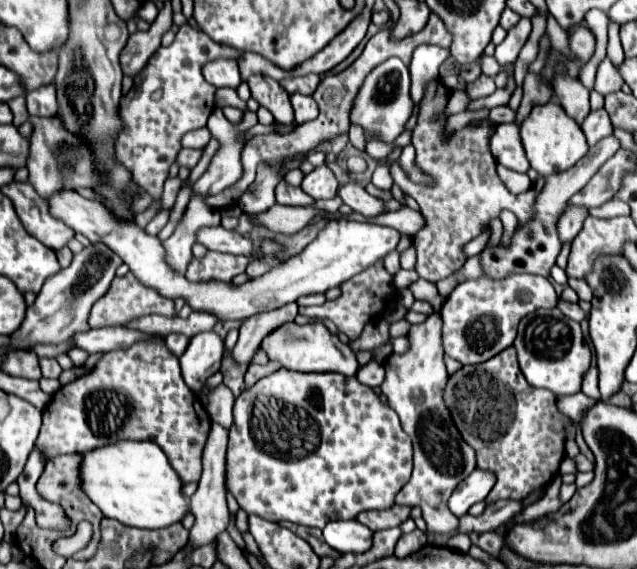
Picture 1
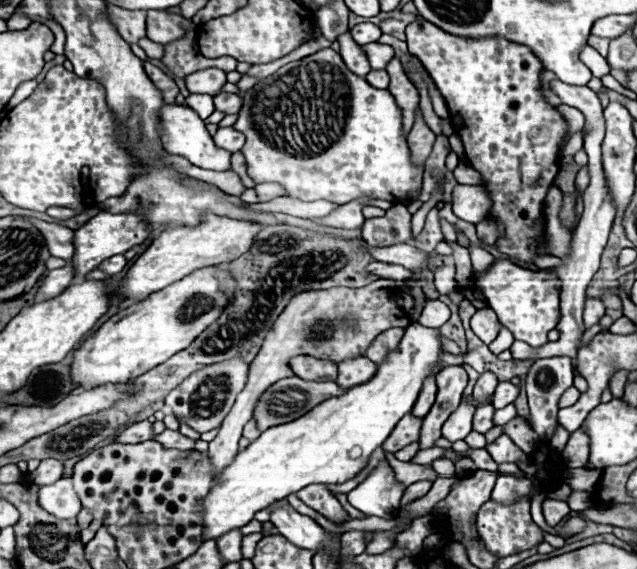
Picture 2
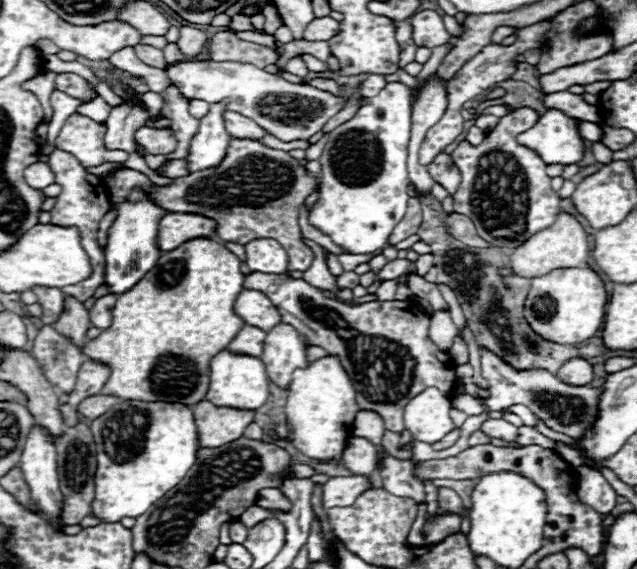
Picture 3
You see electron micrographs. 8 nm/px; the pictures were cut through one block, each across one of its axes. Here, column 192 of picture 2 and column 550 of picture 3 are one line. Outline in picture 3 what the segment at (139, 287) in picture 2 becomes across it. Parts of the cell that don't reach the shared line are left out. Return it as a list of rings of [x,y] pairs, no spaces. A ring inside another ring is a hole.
[[[560,212],[556,216],[556,222],[548,230],[536,232],[532,238],[528,238],[528,242],[524,242],[524,246],[518,246],[510,254],[512,268],[516,270],[516,274],[524,274],[528,278],[544,276],[546,272],[550,272],[554,268],[580,268],[580,266],[586,266],[588,258],[590,258],[590,246],[588,246],[586,230],[568,212]]]

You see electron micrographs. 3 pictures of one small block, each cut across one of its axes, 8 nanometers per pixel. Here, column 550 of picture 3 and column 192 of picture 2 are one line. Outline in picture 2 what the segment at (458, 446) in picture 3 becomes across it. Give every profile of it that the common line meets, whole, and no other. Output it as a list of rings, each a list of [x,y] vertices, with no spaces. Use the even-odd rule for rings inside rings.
[[[234,358],[230,362],[220,362],[214,366],[206,366],[202,370],[196,370],[190,374],[176,390],[172,390],[166,396],[166,404],[170,406],[172,414],[182,422],[186,422],[196,432],[208,432],[212,428],[218,428],[224,420],[224,416],[230,412],[238,392],[244,388],[248,378],[248,364],[240,358]]]

